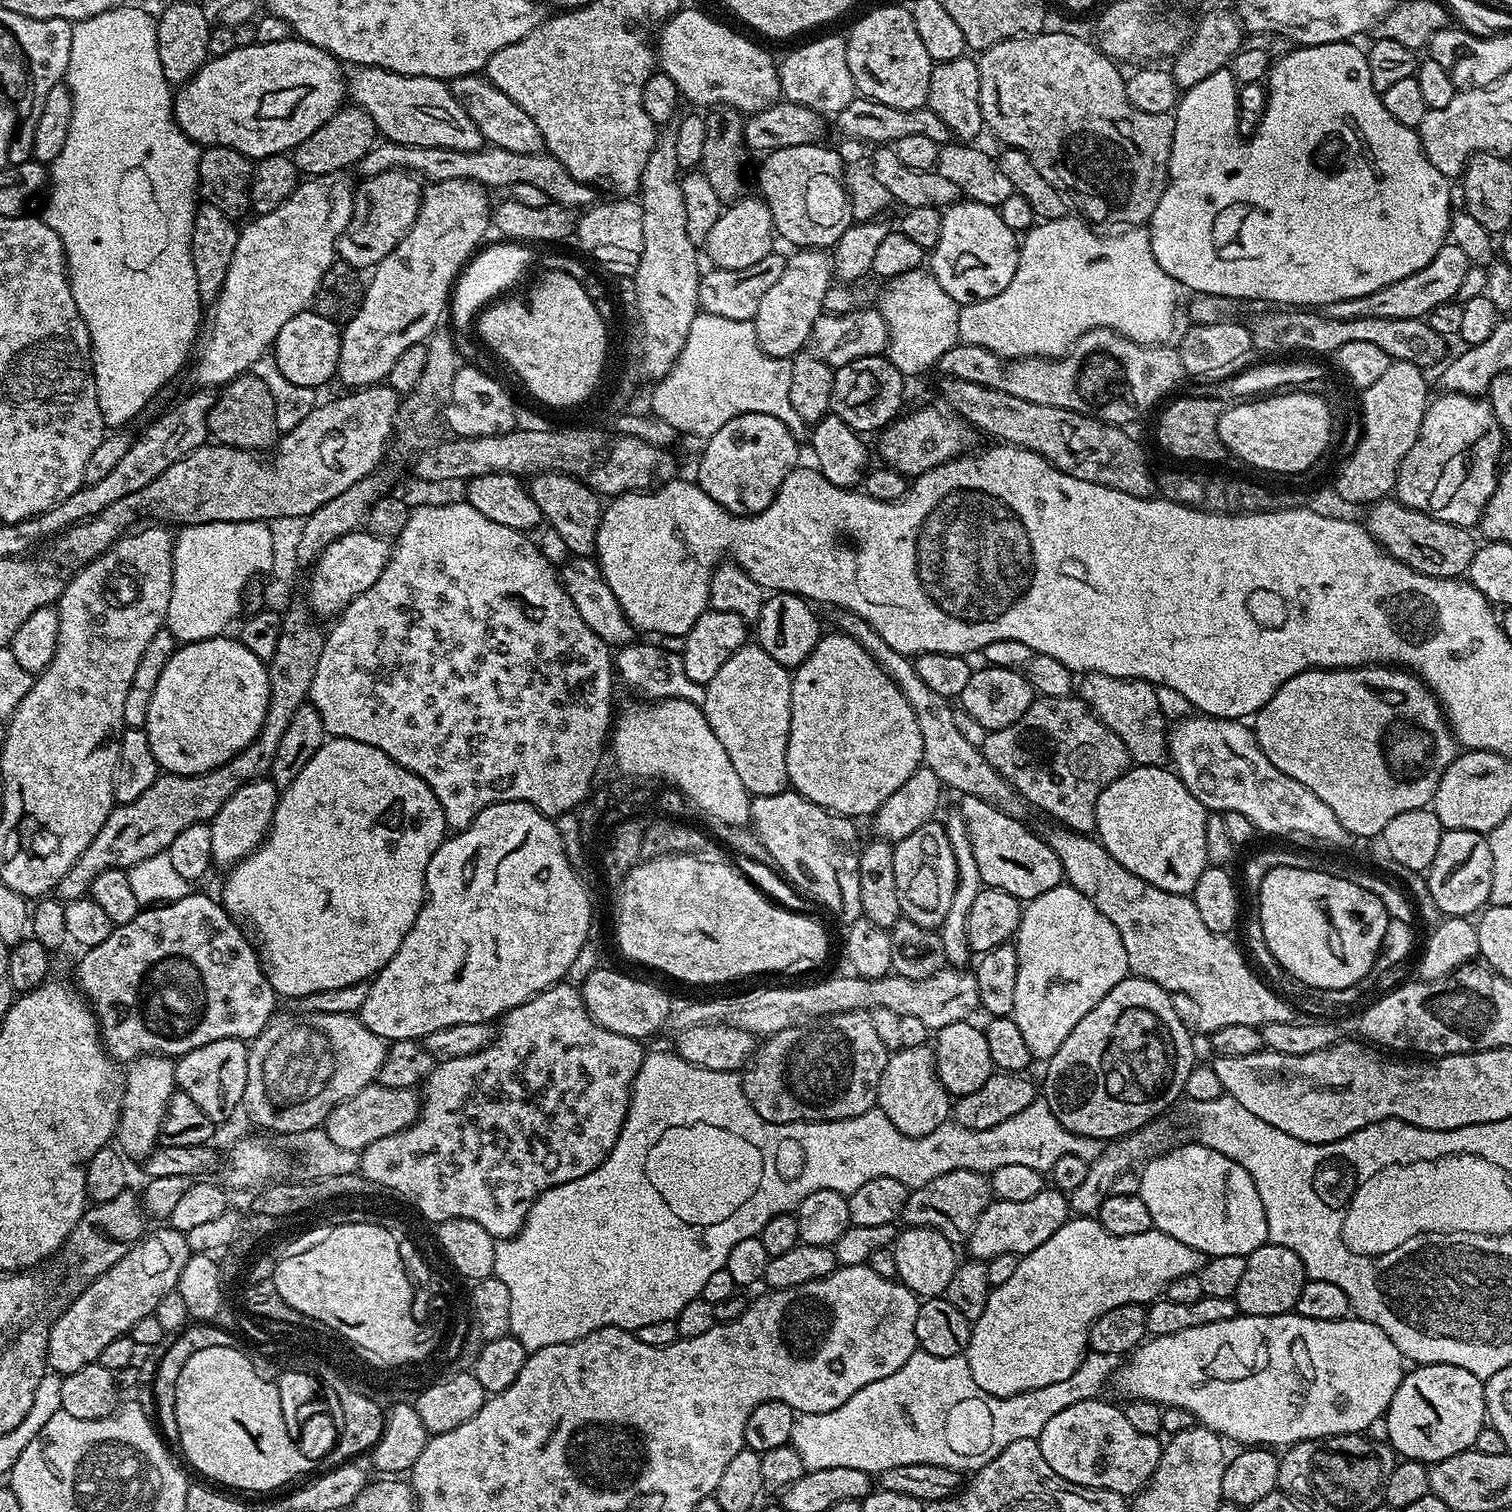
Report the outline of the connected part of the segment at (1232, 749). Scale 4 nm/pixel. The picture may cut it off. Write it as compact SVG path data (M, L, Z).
M1192 714L1187 718L1177 719L1173 724L1176 725L1171 725L1168 733L1168 755L1171 767L1186 786L1186 790L1190 790L1190 794L1194 794L1198 802L1202 802L1205 810L1211 810L1216 814L1225 812L1242 814L1252 823L1257 833L1273 832L1276 836L1290 834L1308 836L1316 842L1336 846L1346 840L1349 841L1349 833L1338 822L1330 806L1326 806L1326 802L1322 802L1318 794L1306 790L1302 782L1296 782L1289 775L1282 774L1282 770L1278 770L1278 766L1274 766L1270 758L1262 754L1256 741L1256 733L1249 725L1247 728L1247 723L1238 720L1217 720L1215 716Z

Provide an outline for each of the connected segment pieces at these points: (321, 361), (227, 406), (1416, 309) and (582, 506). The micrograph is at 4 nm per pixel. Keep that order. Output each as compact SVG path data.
M305 310L294 314L294 318L290 318L290 322L282 326L282 330L278 330L278 338L272 345L270 354L278 362L278 370L282 370L282 375L289 382L294 382L294 386L320 390L328 379L336 376L340 357L340 334L341 329L335 319L323 316L317 310Z
M251 374L236 376L229 384L223 385L219 392L212 401L208 415L208 431L215 443L255 453L264 450L260 448L271 449L277 443L274 398L262 378Z
M1445 242L1438 254L1422 266L1414 274L1406 278L1398 278L1398 282L1390 282L1390 286L1382 286L1382 290L1374 290L1374 294L1366 294L1362 298L1346 298L1342 302L1327 305L1326 315L1339 320L1354 318L1410 318L1418 320L1427 317L1432 308L1448 301L1453 301L1462 286L1462 277L1469 268L1468 256L1462 254L1457 244Z
M564 472L533 475L530 491L534 502L538 502L541 517L556 531L557 538L569 548L569 553L572 556L592 556L596 550L596 535L600 525L601 497L575 476L567 476Z

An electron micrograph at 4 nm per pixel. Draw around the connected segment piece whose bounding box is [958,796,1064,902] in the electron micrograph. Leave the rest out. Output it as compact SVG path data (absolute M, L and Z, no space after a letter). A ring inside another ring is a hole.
M960 796L958 802L958 811L965 819L975 861L978 862L982 885L1006 890L1006 894L1027 902L1046 894L1046 890L1054 890L1062 883L1064 871L1060 859L1054 850L1050 850L1043 835L1035 836L1022 821L1015 820L1015 815L990 802L982 802L982 798Z

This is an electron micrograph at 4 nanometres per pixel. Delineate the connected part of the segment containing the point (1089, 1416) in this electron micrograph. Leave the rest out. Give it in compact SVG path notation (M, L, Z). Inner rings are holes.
M1104 1398L1083 1400L1074 1406L1066 1406L1066 1410L1059 1414L1054 1414L1054 1418L1046 1422L1046 1430L1042 1430L1038 1443L1044 1464L1052 1476L1061 1476L1070 1482L1081 1484L1084 1488L1105 1488L1125 1498L1131 1498L1141 1488L1145 1488L1158 1466L1162 1451L1161 1441L1157 1437L1134 1430L1123 1407L1115 1408L1114 1405L1107 1404Z

